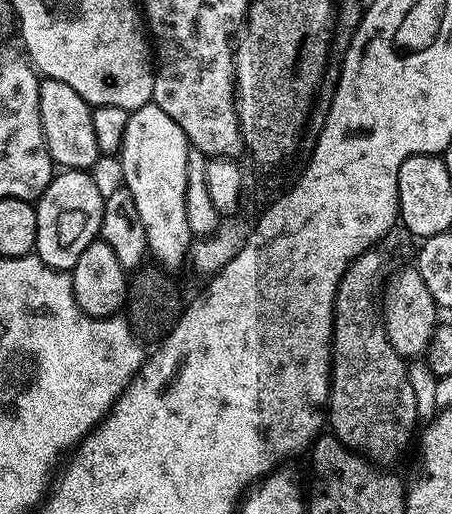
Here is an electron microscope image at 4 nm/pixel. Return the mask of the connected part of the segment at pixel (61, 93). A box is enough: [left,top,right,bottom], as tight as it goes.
[39,78,101,169]

